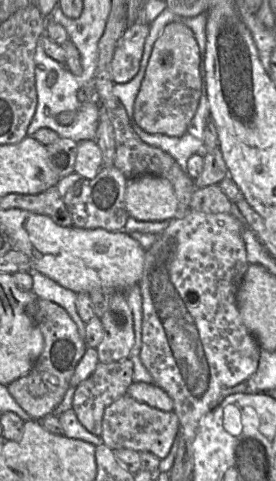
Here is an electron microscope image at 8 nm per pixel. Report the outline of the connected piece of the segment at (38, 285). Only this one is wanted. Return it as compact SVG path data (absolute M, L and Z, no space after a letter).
M31 269L29 273L33 277L32 292L37 297L52 301L64 308L77 325L79 336L85 341L86 323L83 322L76 309L77 293L62 287L38 271Z

